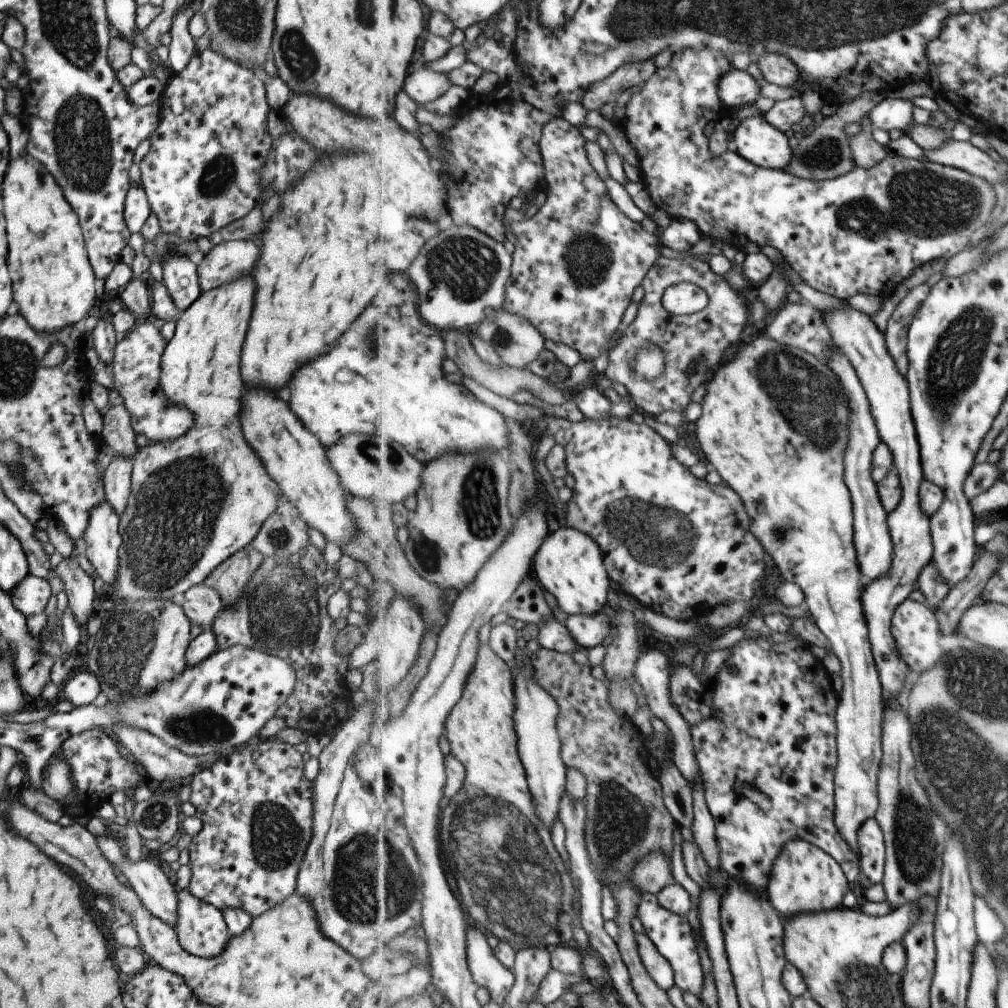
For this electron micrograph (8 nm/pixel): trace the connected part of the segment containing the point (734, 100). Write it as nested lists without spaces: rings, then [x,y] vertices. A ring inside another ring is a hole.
[[[733,69],[722,76],[719,83],[721,100],[728,107],[743,107],[761,94],[761,83],[750,72]]]

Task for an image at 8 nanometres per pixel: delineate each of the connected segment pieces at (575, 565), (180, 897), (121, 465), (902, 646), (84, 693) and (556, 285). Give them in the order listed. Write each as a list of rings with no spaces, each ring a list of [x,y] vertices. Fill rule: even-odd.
[[[569,526],[554,528],[548,538],[549,540],[545,539],[545,544],[541,545],[540,551],[536,554],[533,566],[533,575],[539,580],[541,586],[555,597],[559,608],[569,616],[594,615],[603,612],[609,602],[607,600],[609,592],[615,589],[615,583],[608,573],[601,545],[592,536]]]
[[[176,888],[176,917],[173,930],[181,948],[189,954],[209,958],[217,956],[228,941],[229,934],[223,920],[221,910],[212,904],[207,904],[204,900],[199,900],[187,889]]]
[[[117,454],[102,472],[104,499],[114,508],[118,517],[123,512],[129,496],[131,473],[132,462],[130,458]]]
[[[908,598],[897,607],[892,618],[892,633],[896,638],[898,648],[904,659],[910,664],[912,670],[921,674],[932,669],[937,663],[945,660],[946,652],[941,650],[941,629],[934,609],[928,604]]]
[[[86,670],[69,678],[61,686],[58,698],[71,702],[73,706],[82,707],[91,704],[99,692],[99,681]]]
[[[557,117],[545,128],[541,150],[545,156],[546,200],[529,219],[515,218],[510,229],[517,238],[513,252],[511,278],[505,284],[504,308],[530,320],[547,339],[562,342],[577,350],[581,360],[595,360],[608,354],[609,344],[619,330],[627,308],[631,306],[637,286],[644,284],[648,272],[661,258],[661,236],[643,230],[639,222],[630,220],[611,200],[609,188],[589,162],[585,146],[589,142],[567,119]]]

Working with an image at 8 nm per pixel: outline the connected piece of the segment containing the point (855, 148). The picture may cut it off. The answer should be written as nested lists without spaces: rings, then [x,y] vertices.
[[[869,115],[865,116],[859,124],[860,133],[850,137],[852,155],[857,167],[870,169],[877,166],[891,152],[874,139],[872,132],[875,130],[875,126]]]

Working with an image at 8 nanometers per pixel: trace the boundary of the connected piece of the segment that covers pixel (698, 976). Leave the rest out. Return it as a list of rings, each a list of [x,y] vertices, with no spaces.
[[[645,893],[637,908],[637,917],[643,924],[645,932],[657,945],[659,952],[669,959],[674,970],[676,986],[683,991],[694,994],[701,1000],[703,990],[706,987],[704,968],[697,940],[693,935],[693,926],[689,924],[689,918],[671,912],[660,903],[658,895]]]

